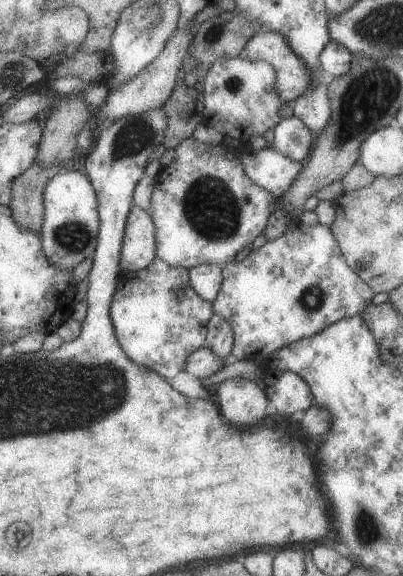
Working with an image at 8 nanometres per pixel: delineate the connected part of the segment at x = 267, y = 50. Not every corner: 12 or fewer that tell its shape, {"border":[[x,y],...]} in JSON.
{"border":[[259,31],[244,57],[268,61],[285,103],[308,91],[310,75],[282,33]]}

